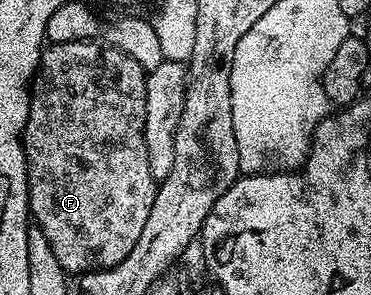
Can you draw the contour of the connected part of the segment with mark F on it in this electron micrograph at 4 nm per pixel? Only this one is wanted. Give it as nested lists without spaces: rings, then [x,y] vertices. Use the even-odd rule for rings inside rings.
[[[99,40],[89,42],[53,42],[40,53],[39,66],[31,79],[31,107],[27,123],[23,129],[23,151],[27,161],[27,209],[36,226],[45,234],[49,247],[57,262],[68,275],[79,276],[92,268],[116,266],[129,252],[133,252],[133,244],[141,236],[145,228],[145,220],[149,220],[149,208],[153,208],[153,200],[157,189],[157,180],[149,168],[149,152],[145,144],[145,88],[148,71],[144,70],[133,56],[121,52],[117,48],[104,44]]]

